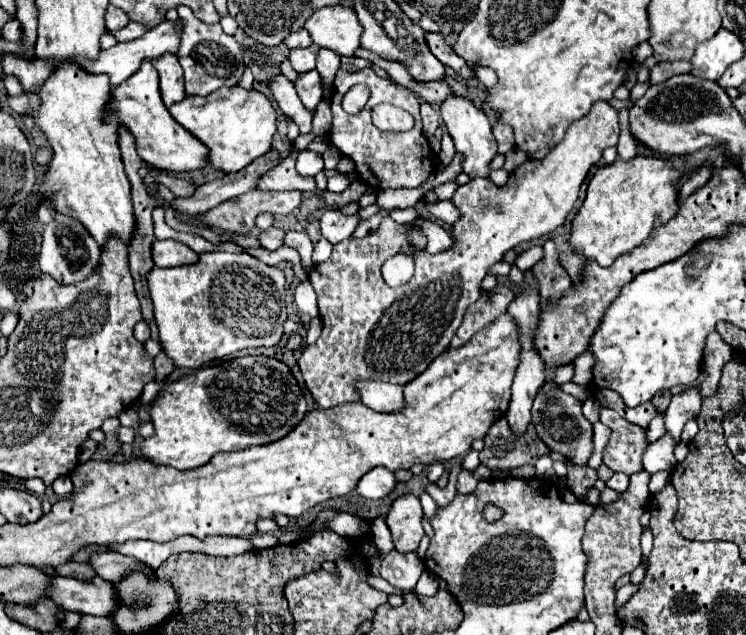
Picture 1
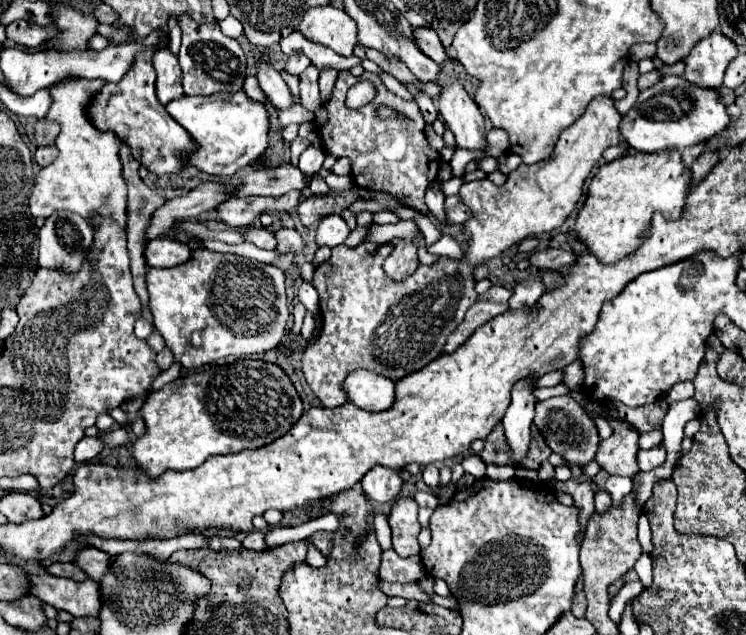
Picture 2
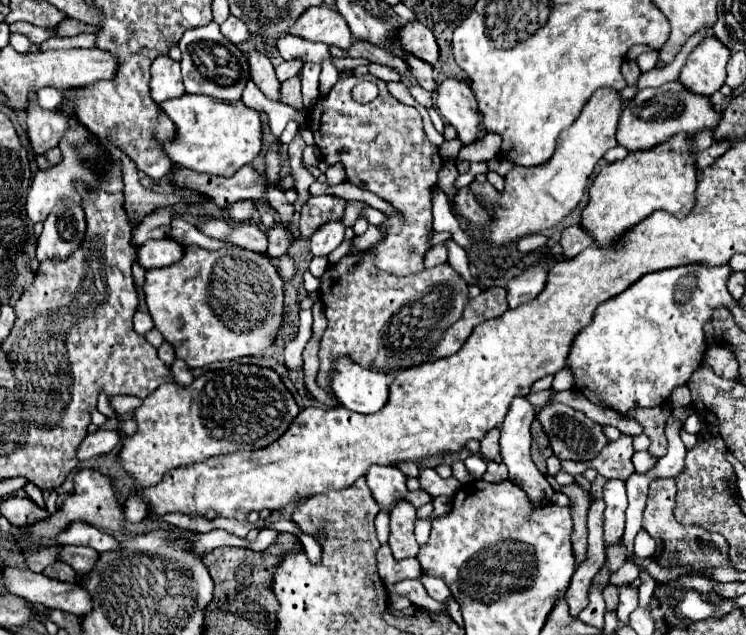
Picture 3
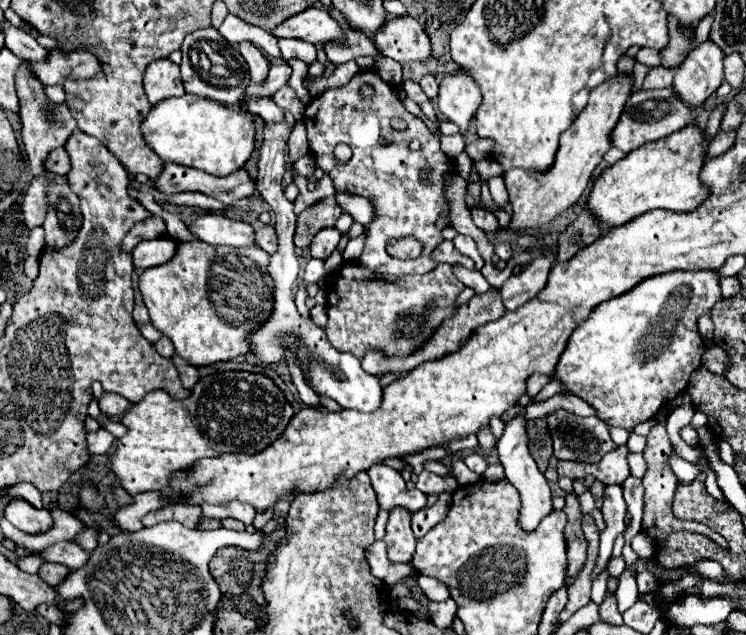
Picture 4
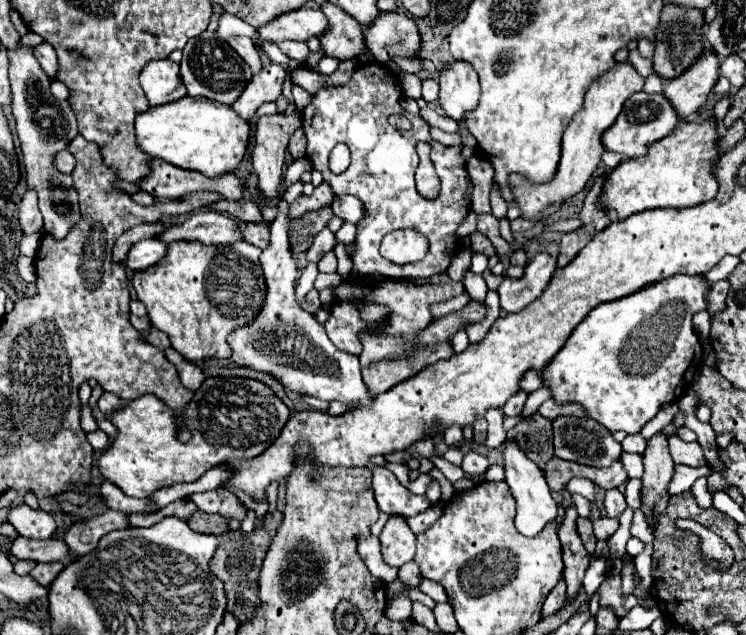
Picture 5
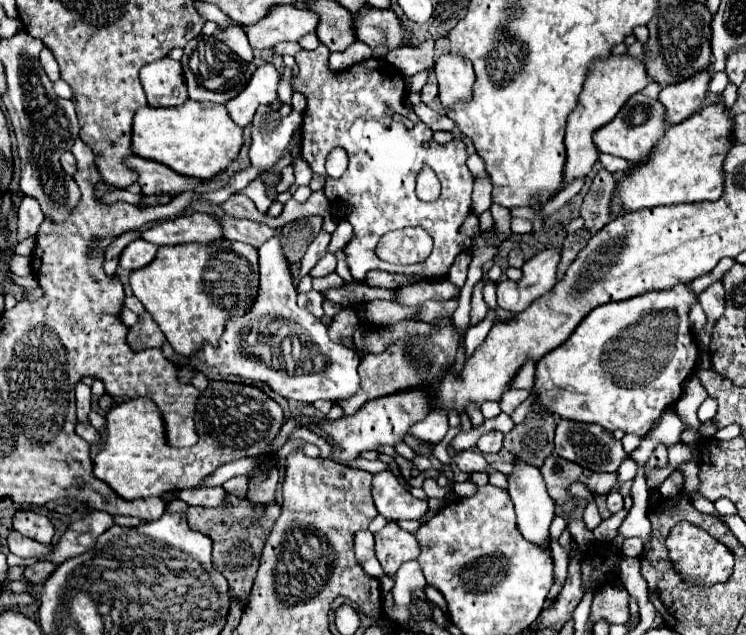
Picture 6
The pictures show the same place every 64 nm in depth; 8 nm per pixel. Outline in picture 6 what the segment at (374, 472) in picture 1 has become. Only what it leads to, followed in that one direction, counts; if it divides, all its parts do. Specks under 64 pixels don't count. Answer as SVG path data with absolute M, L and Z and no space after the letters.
M388 470L373 475L372 498L376 510L386 518L418 520L428 510L428 502L414 498Z

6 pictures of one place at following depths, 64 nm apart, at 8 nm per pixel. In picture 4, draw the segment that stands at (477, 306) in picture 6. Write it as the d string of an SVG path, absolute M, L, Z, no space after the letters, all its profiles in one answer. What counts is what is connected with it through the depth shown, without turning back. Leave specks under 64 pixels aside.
M460 264L454 266L454 272L456 272L456 276L458 276L468 288L472 288L476 294L484 294L484 292L490 290L490 284L484 282L484 278L482 278L480 272L468 272L468 270L466 270L464 266L460 266Z

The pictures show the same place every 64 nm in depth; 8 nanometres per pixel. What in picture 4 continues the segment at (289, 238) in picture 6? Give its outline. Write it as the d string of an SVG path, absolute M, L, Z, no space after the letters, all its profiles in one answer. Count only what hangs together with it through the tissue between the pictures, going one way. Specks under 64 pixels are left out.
M324 198L322 202L306 208L298 220L296 220L296 234L294 234L294 246L306 248L310 240L322 230L332 226L340 218L340 208L334 198Z

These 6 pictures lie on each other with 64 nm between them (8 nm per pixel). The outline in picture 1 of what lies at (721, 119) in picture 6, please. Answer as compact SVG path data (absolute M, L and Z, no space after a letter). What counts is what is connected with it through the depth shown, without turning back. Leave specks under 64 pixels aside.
M642 154L628 162L616 158L612 164L598 168L588 184L586 200L572 222L570 244L574 252L608 266L618 256L642 244L650 236L654 220L668 222L676 216L678 180L682 176L668 160Z

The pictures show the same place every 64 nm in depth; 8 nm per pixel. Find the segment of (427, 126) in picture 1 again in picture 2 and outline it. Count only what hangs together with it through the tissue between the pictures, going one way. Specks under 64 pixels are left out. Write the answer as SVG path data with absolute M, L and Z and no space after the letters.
M418 92L418 94L414 96L414 100L416 100L416 104L420 106L420 110L422 110L422 114L424 114L426 124L432 124L432 122L434 122L434 118L438 116L436 106L434 106L434 102L432 102L432 98L430 98L426 92Z

